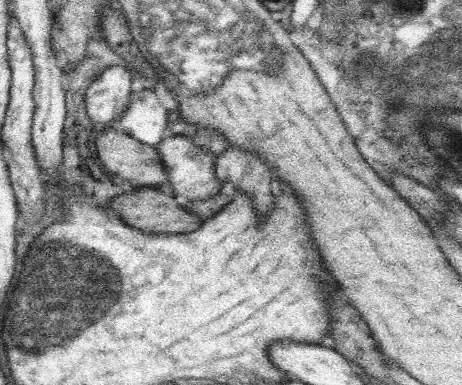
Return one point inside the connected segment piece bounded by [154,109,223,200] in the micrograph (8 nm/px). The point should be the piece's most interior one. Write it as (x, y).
(189, 170)

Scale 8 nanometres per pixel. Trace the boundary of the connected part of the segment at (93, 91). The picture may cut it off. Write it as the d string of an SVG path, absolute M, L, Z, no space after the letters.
M110 65L104 68L84 92L83 107L88 120L92 124L117 120L132 93L130 82L127 67Z

